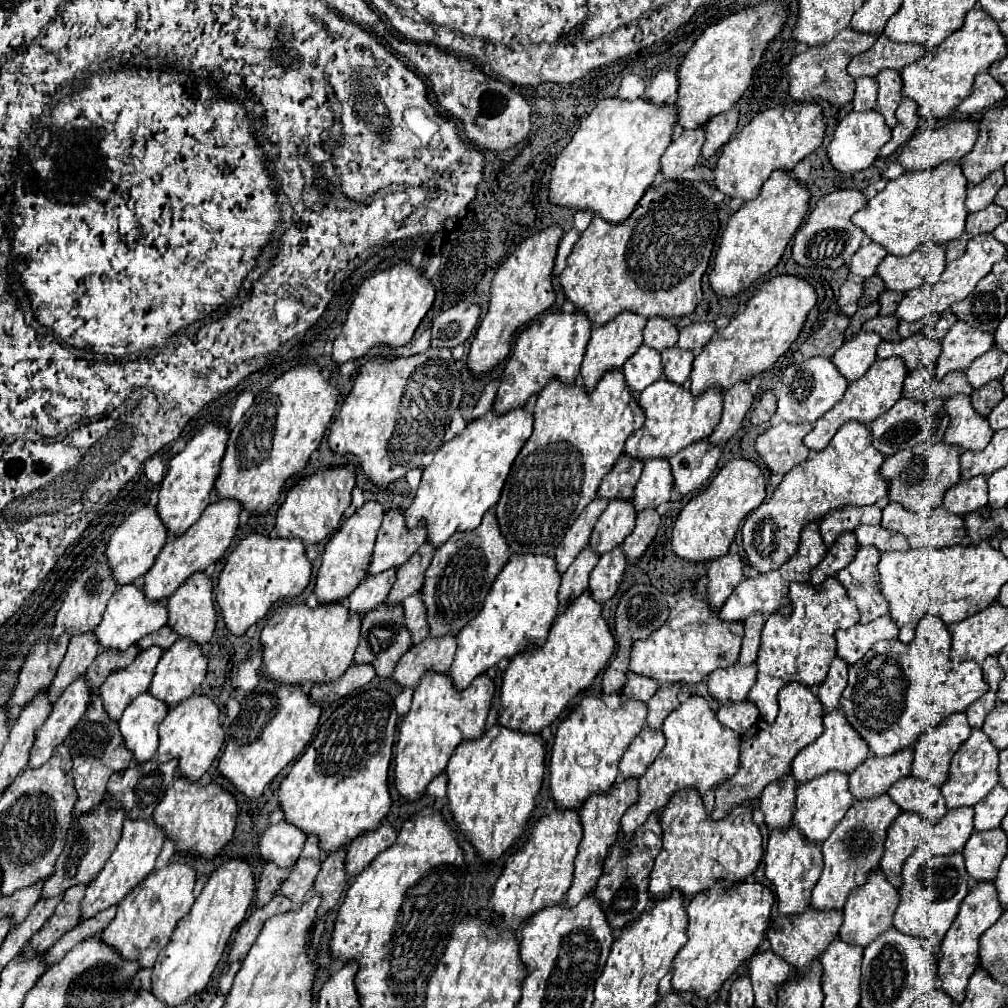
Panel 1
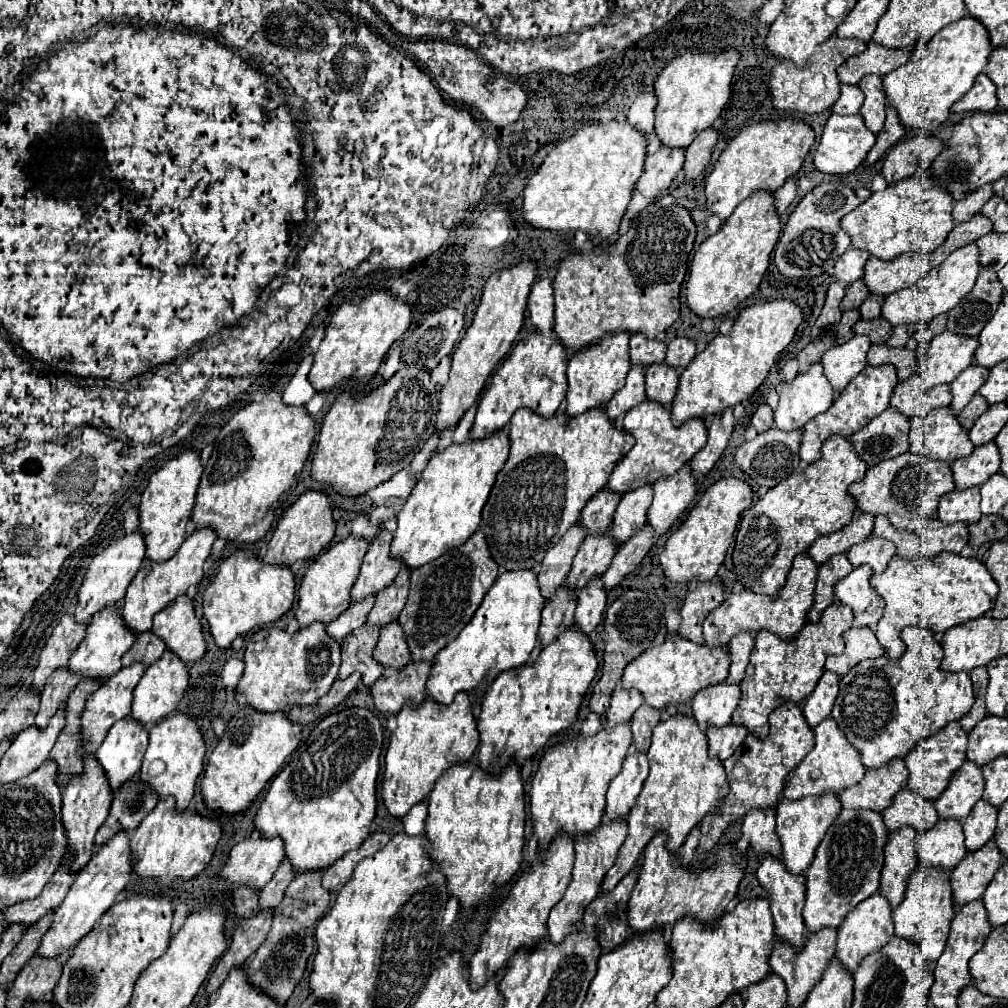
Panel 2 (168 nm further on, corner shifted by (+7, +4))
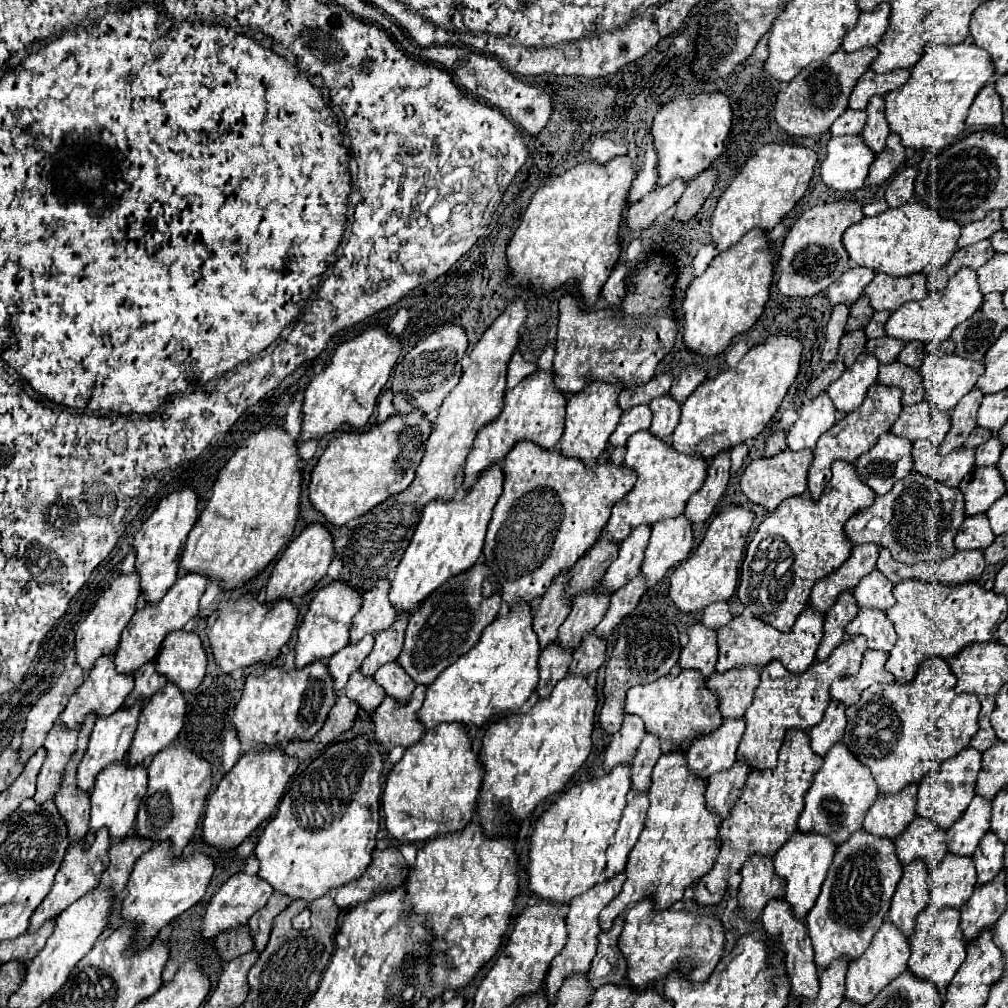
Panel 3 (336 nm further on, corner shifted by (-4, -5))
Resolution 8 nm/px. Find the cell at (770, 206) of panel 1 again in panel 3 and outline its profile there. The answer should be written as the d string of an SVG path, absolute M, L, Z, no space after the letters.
M753 228L739 240L713 258L709 268L693 280L685 292L683 316L685 316L685 336L683 342L689 350L715 356L723 352L729 342L749 330L769 300L769 288L773 282L773 252L767 240L767 232Z

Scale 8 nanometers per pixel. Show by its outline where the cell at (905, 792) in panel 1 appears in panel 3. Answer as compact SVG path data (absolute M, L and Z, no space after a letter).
M915 816L915 820L905 828L903 836L895 840L895 846L901 864L909 864L915 858L923 858L929 870L937 868L947 854L945 830L923 816Z

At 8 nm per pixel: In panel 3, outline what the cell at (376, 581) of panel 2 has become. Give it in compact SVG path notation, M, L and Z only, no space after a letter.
M381 578L371 590L363 594L361 610L353 618L351 642L357 642L365 634L375 634L393 624L397 612L389 604L389 588L389 578Z

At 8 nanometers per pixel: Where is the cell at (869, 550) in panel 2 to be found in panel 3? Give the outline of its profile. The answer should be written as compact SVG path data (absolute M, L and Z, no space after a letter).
M875 568L867 576L863 576L863 580L859 580L859 584L855 586L855 600L859 608L871 606L871 608L887 610L895 604L893 584Z

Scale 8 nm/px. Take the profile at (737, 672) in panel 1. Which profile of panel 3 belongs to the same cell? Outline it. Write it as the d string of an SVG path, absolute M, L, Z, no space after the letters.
M723 720L723 724L711 732L711 736L699 736L693 740L687 758L689 768L701 778L709 778L715 772L731 768L737 760L737 746L745 732L745 720Z

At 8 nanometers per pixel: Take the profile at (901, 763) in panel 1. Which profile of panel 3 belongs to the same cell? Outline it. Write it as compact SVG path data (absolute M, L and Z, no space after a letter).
M907 784L907 788L891 796L879 794L875 798L875 804L871 804L871 808L867 810L863 828L875 836L885 836L893 840L915 818L915 802L917 802L915 784Z

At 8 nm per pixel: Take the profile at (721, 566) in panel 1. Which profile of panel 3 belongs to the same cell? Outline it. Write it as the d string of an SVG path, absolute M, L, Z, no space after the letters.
M695 622L687 628L689 644L681 650L679 666L681 668L699 668L705 678L715 672L717 664L717 630Z

